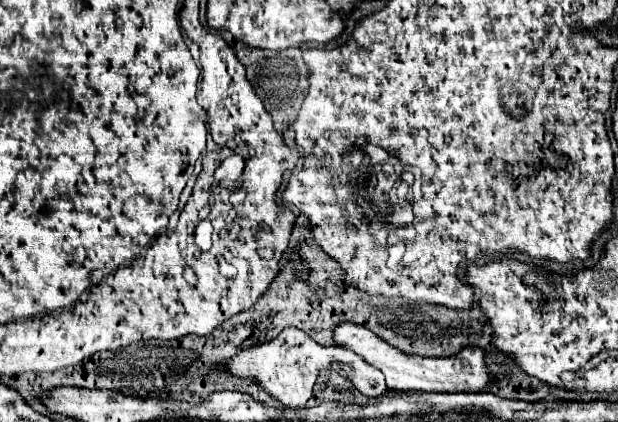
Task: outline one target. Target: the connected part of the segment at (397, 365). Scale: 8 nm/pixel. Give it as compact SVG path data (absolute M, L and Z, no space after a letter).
M338 325L334 329L334 341L354 353L362 355L372 367L378 367L386 375L386 383L390 389L396 391L464 391L464 393L478 393L490 383L488 367L484 363L484 351L480 347L464 347L458 355L440 357L440 359L426 359L426 357L412 357L402 355L396 347L388 345L386 341L378 339L370 329L362 325Z

